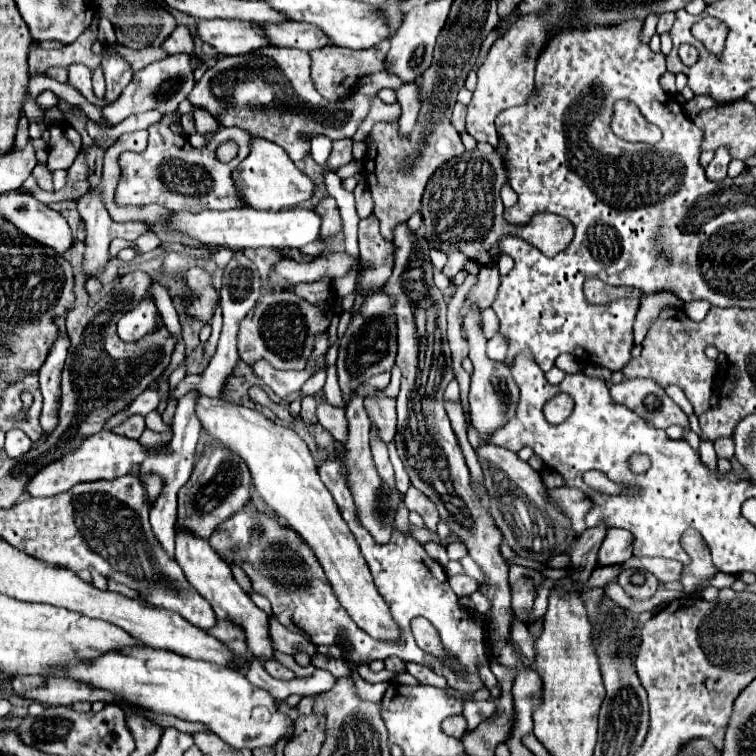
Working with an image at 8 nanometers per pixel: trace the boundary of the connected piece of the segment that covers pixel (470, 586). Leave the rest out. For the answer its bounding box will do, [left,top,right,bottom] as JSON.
[449,576,477,596]

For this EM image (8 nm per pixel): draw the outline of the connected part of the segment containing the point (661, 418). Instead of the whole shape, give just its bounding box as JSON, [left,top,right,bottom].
[611,378,699,450]

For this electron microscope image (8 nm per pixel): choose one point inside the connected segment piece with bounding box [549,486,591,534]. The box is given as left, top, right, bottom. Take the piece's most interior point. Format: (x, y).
(572, 502)

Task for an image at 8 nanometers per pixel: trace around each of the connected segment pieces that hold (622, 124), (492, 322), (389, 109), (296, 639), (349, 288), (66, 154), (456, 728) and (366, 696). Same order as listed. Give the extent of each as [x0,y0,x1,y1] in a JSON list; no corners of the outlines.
[[611,100,661,144],[483,308,499,340],[351,98,401,140],[269,616,317,656],[333,274,355,296],[47,124,81,172],[443,714,467,738],[347,660,387,702]]

